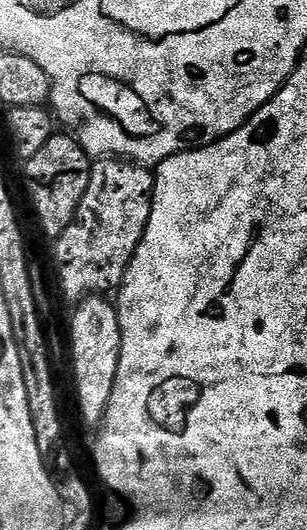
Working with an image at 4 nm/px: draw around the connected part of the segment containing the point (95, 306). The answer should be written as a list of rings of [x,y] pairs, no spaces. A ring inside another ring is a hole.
[[[95,294],[87,296],[82,303],[82,312],[69,322],[70,360],[74,363],[72,385],[82,392],[82,412],[86,412],[86,420],[95,426],[101,425],[106,417],[108,402],[112,398],[112,386],[116,386],[116,370],[120,366],[120,322],[118,309],[109,299]]]

